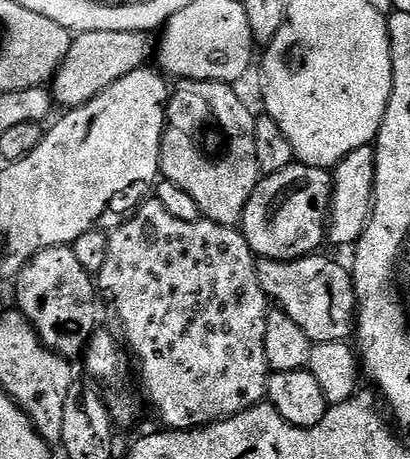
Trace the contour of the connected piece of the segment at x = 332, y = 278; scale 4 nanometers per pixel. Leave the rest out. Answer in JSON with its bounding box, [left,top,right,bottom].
[257,253,357,342]

